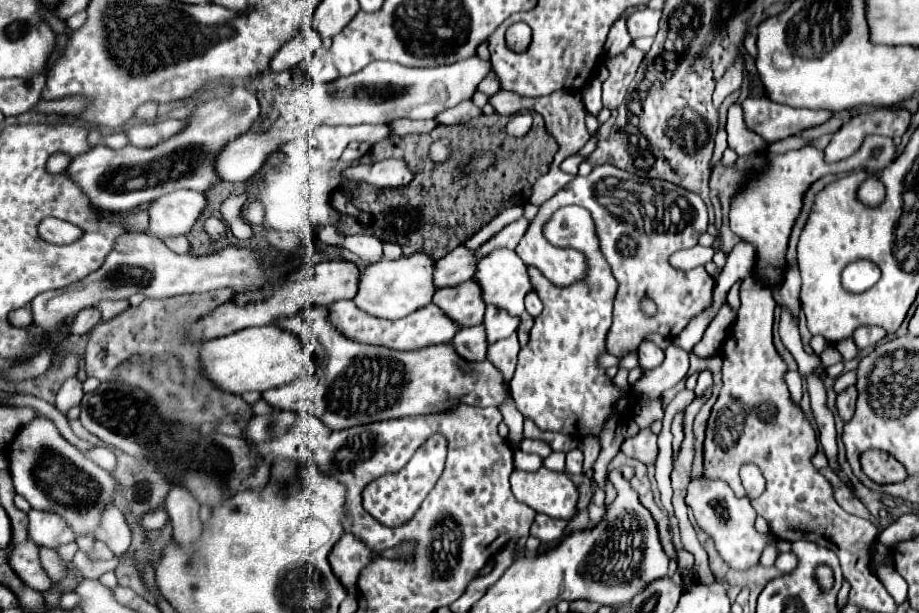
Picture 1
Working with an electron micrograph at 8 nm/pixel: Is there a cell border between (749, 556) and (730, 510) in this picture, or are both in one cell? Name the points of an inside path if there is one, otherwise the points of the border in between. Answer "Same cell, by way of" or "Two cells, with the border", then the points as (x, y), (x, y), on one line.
Same cell, by way of (735, 524)

